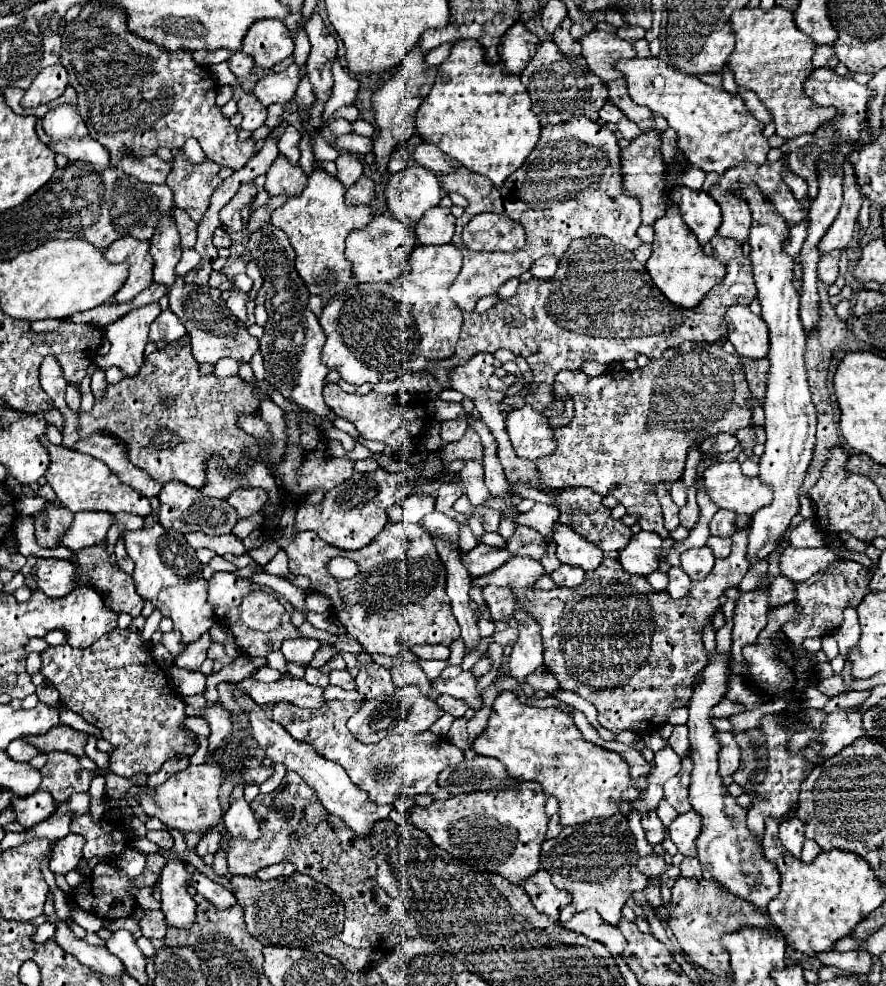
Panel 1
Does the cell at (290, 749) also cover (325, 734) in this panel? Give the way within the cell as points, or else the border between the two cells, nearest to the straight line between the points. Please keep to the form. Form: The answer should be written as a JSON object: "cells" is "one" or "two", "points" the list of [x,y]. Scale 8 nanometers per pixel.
{"cells":"two","points":[[272,718],[273,721],[280,723],[296,741],[312,745],[313,749],[321,757],[341,765],[353,782]]}

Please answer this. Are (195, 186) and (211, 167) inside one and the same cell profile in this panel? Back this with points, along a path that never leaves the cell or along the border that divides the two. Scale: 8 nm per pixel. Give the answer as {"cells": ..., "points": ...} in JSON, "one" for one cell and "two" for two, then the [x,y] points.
{"cells":"one","points":[[204,179]]}

